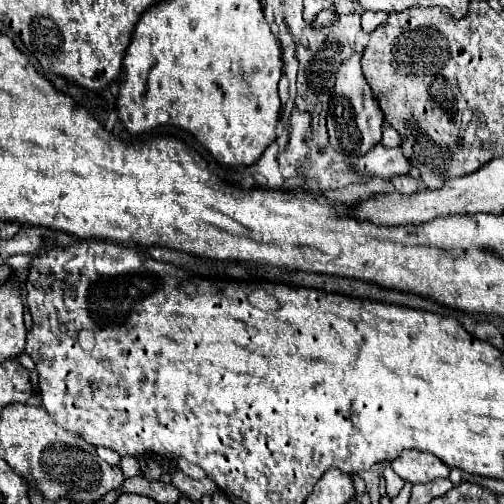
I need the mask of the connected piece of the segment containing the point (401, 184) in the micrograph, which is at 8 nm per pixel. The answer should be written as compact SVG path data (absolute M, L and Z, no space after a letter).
M395 175L391 177L391 185L403 195L413 195L417 191L417 181L411 175Z

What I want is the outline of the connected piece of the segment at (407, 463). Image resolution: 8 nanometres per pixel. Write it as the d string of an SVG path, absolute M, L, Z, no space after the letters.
M403 451L403 455L399 455L399 459L391 463L391 467L403 481L409 481L411 485L427 483L439 477L449 477L451 471L435 455L421 451Z

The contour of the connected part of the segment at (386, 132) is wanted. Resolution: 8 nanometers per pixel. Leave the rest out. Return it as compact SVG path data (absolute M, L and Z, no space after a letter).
M385 125L385 127L383 127L383 141L381 141L381 143L383 143L385 147L399 147L399 141L401 141L401 139L399 139L399 133L397 133L391 125Z

